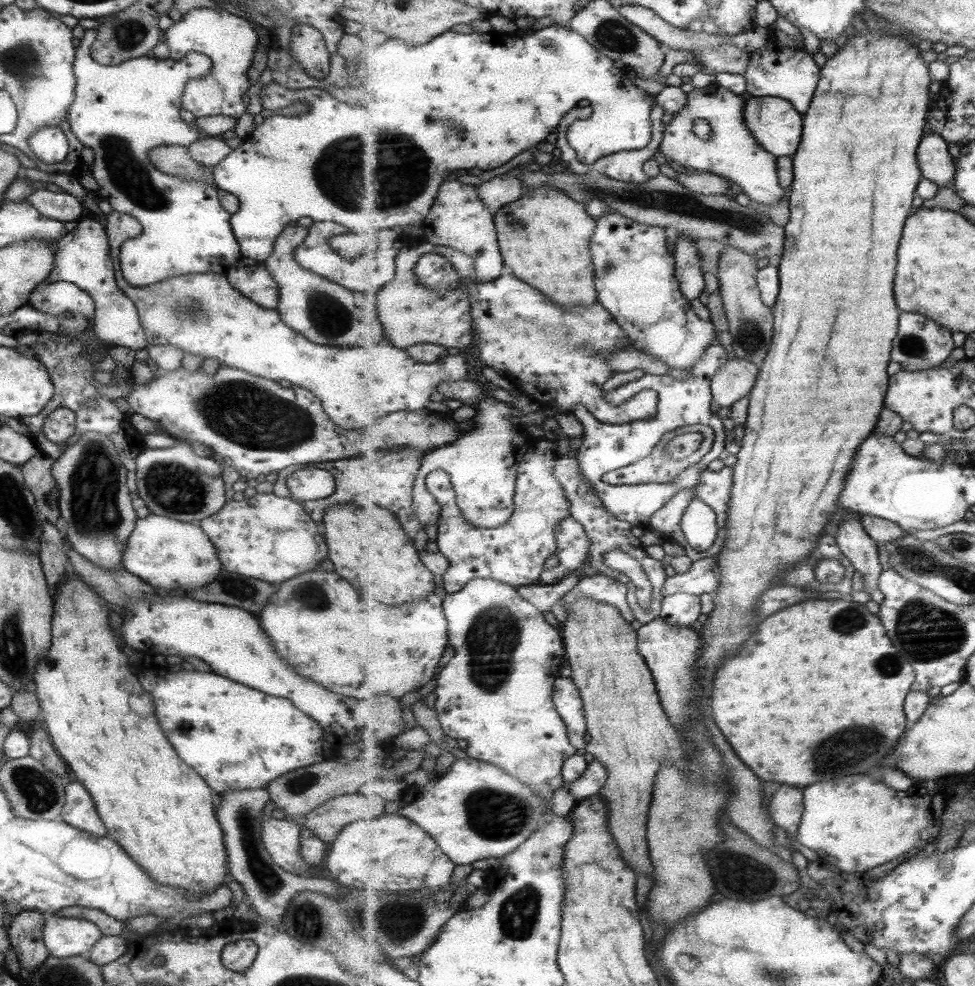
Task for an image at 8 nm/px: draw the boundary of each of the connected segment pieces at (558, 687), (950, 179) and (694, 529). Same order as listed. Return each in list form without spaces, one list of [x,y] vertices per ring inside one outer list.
[[[558,676],[554,684],[554,703],[568,728],[568,735],[573,746],[586,748],[585,736],[588,724],[583,712],[583,700],[577,686],[571,678]]]
[[[933,133],[925,136],[918,147],[918,161],[922,168],[922,175],[938,187],[954,184],[955,160],[949,154],[947,142],[940,135]]]
[[[693,499],[682,516],[682,532],[695,550],[709,550],[719,536],[716,512],[704,500]]]

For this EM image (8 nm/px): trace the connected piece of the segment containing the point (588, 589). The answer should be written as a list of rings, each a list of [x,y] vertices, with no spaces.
[[[599,574],[590,577],[585,576],[563,599],[566,604],[572,605],[577,599],[583,597],[591,597],[615,605],[622,612],[623,618],[627,622],[636,620],[628,600],[628,586],[613,577]]]

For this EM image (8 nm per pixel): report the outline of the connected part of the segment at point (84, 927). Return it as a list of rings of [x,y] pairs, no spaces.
[[[49,913],[45,914],[44,919],[42,941],[48,956],[86,956],[102,936],[95,924],[76,915],[61,916]]]

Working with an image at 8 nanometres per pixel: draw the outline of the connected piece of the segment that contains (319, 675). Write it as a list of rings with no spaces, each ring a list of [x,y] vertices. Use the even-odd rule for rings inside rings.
[[[305,572],[279,584],[279,590],[263,608],[259,624],[278,655],[295,672],[309,674],[329,692],[353,698],[391,692],[393,696],[405,696],[435,678],[435,670],[449,646],[449,622],[442,599],[433,593],[423,600],[387,606],[377,600],[361,600],[357,590],[333,572]]]

